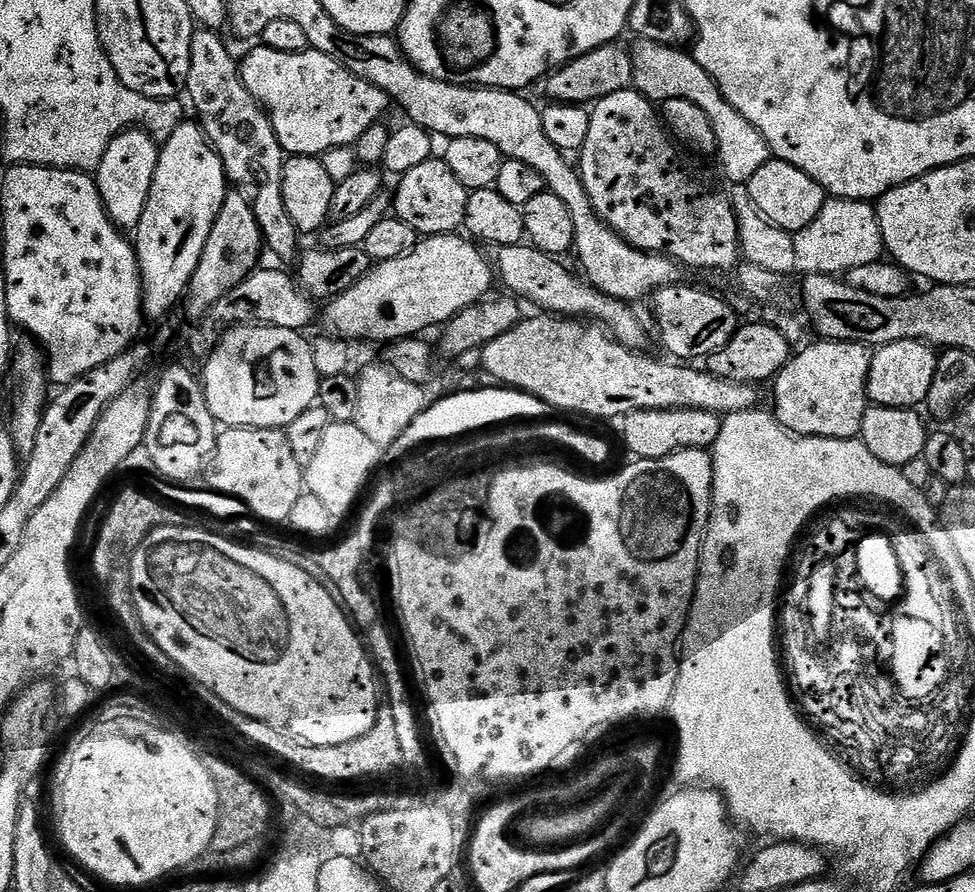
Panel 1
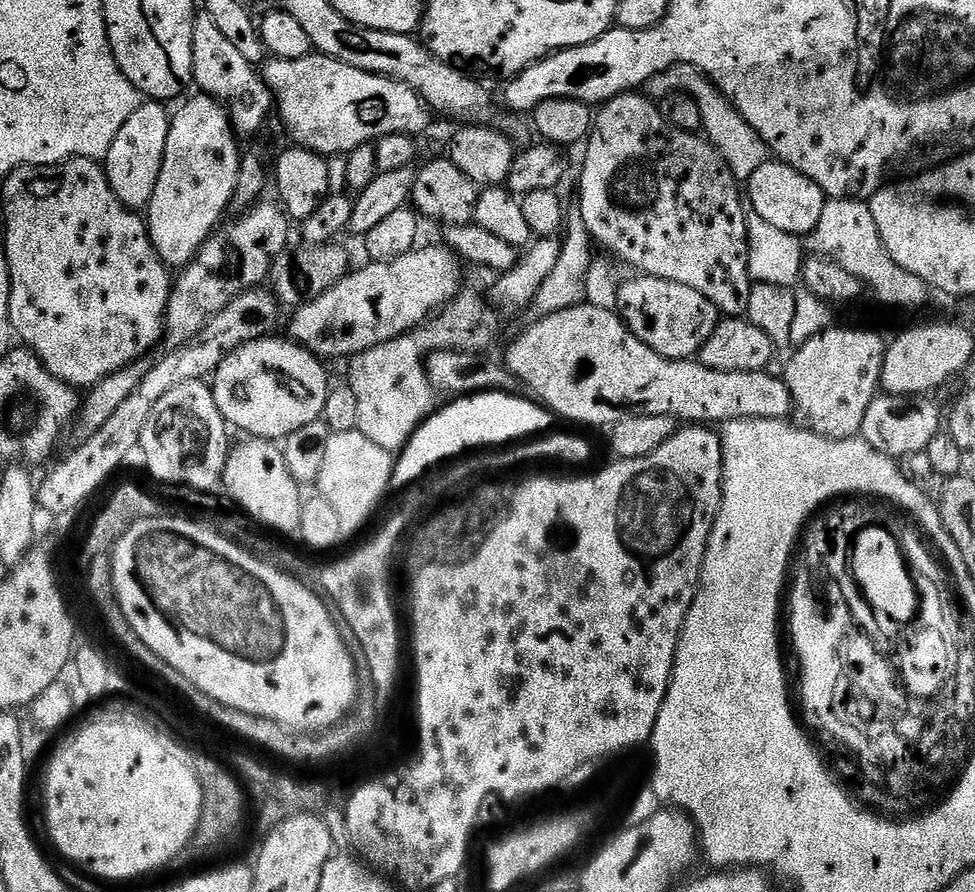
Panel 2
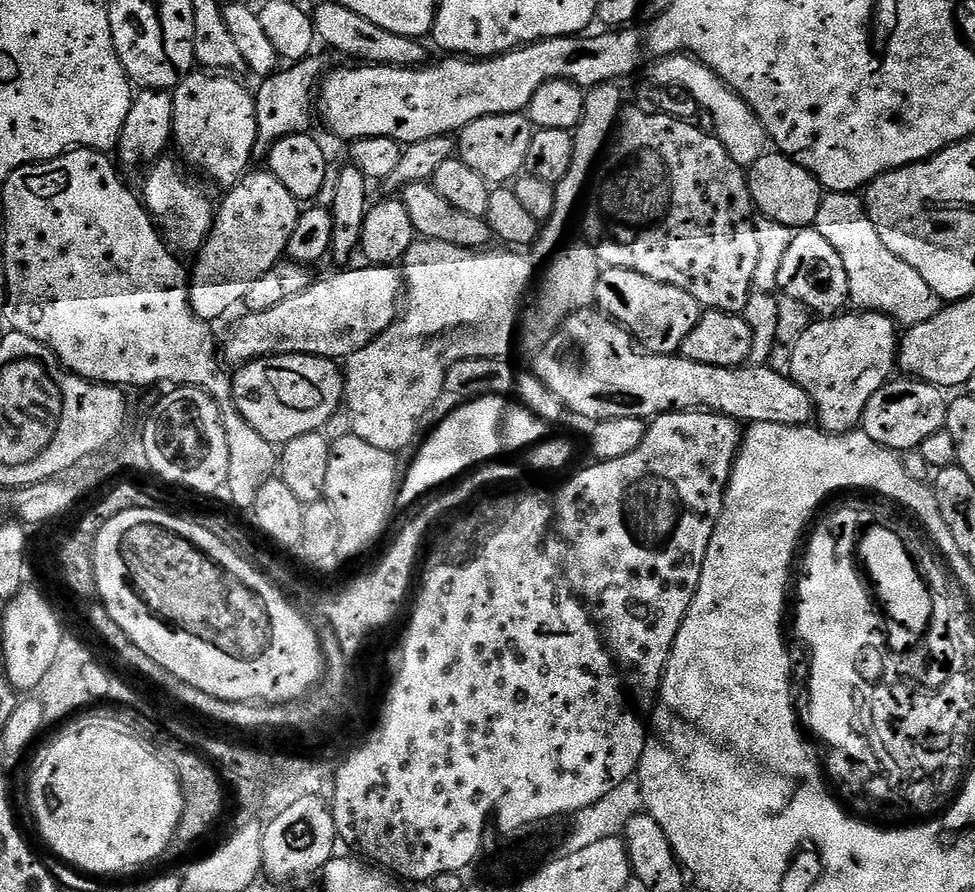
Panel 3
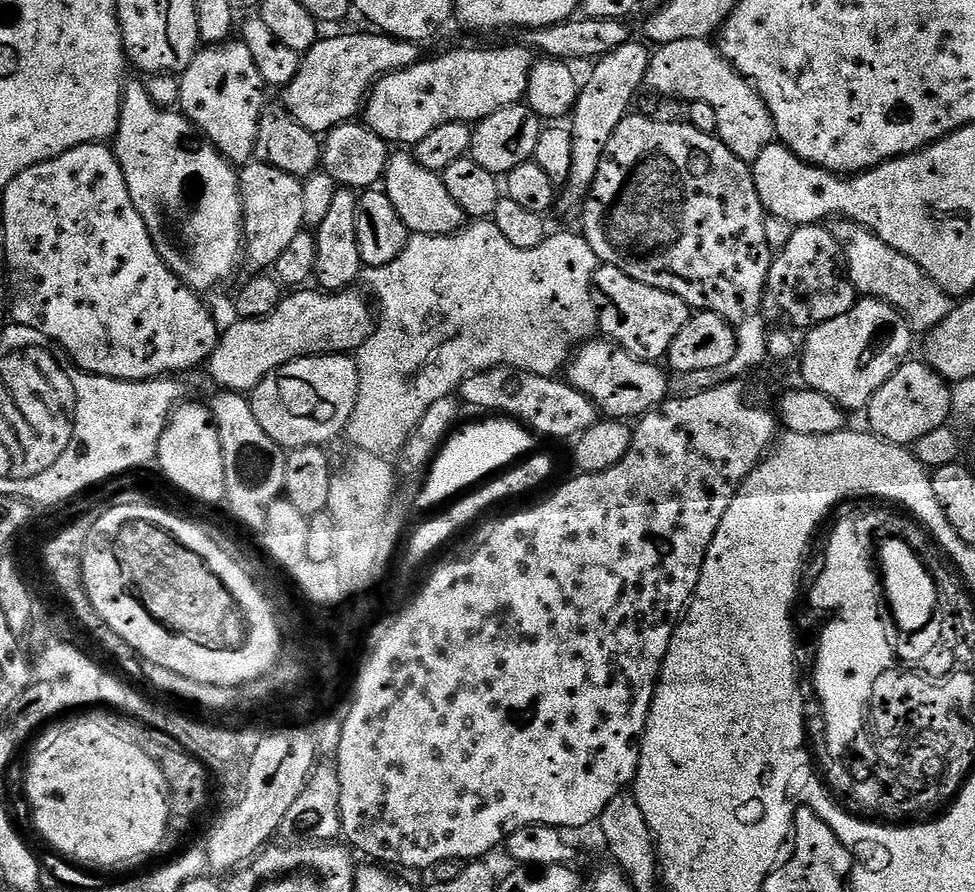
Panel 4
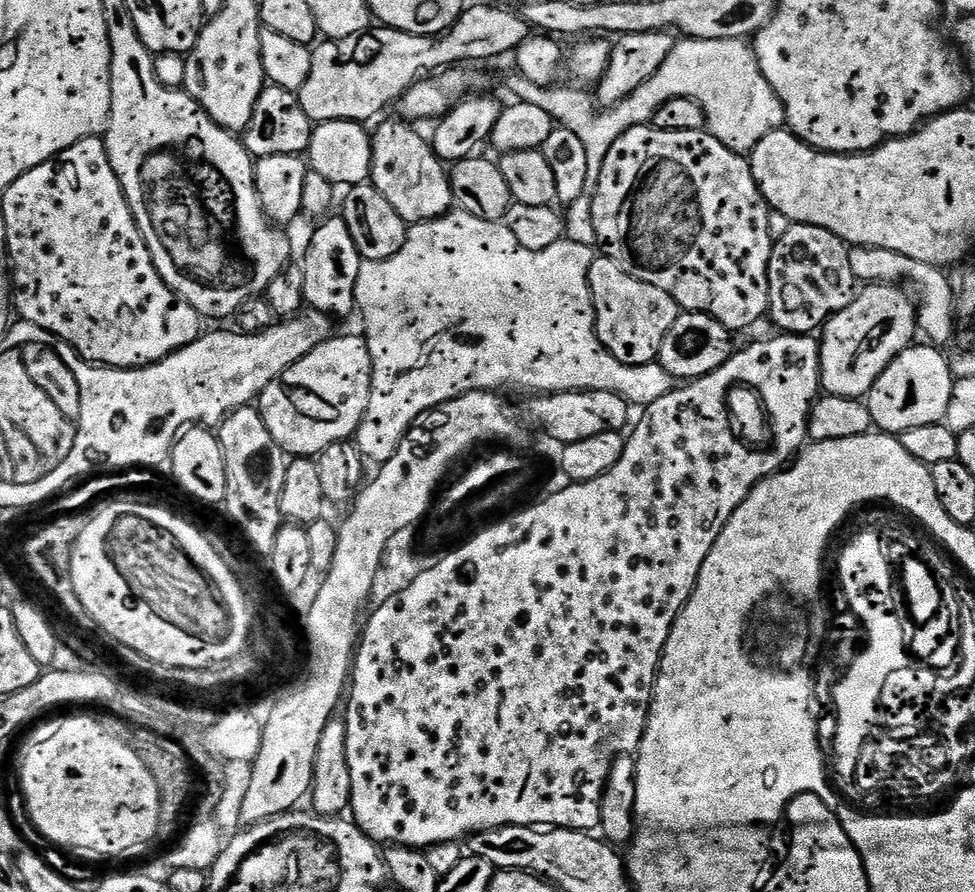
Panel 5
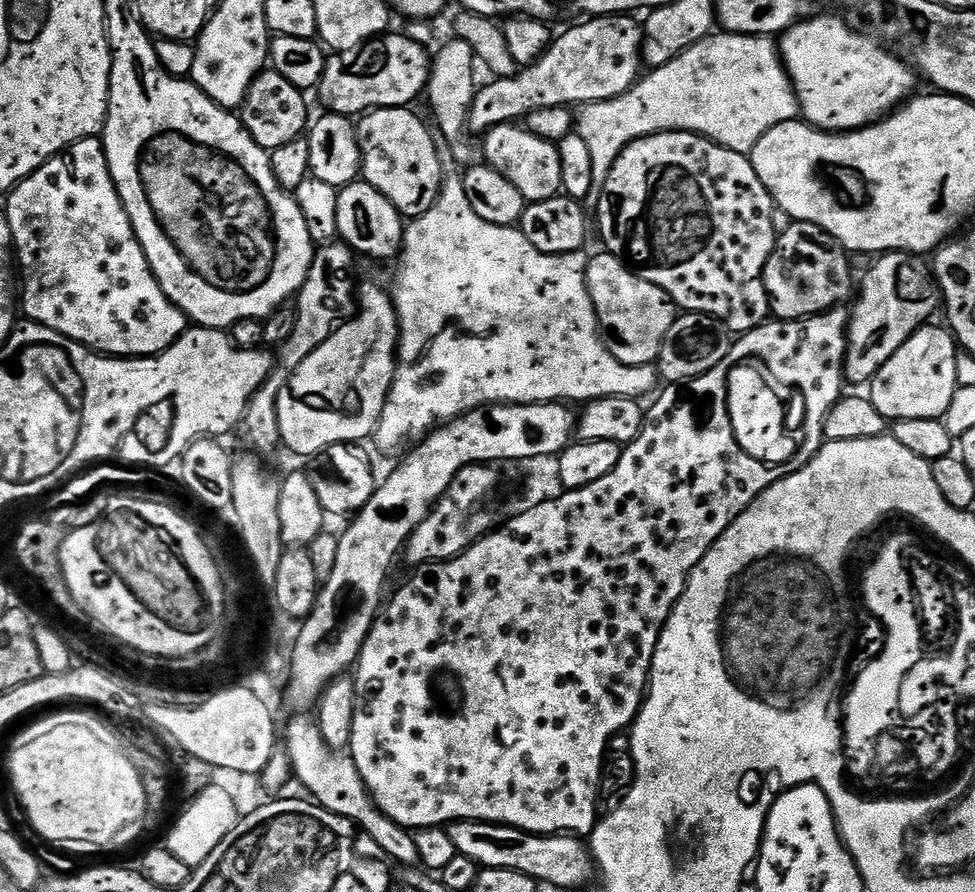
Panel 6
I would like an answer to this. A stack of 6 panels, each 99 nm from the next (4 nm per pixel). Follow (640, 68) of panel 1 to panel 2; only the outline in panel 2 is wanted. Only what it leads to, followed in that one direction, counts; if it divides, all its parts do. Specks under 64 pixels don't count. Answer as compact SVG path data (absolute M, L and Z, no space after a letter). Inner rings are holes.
M679 69L660 73L654 79L648 80L647 93L654 98L663 98L675 91L682 91L694 97L698 102L698 110L702 110L703 135L708 143L715 146L718 154L722 154L726 166L730 166L737 181L747 182L754 174L754 170L758 170L758 166L763 164L766 159L766 149L758 130L754 130L754 126L750 126L750 122L746 122L746 118L742 118L740 111L706 77L697 72L685 73L681 76L682 72Z

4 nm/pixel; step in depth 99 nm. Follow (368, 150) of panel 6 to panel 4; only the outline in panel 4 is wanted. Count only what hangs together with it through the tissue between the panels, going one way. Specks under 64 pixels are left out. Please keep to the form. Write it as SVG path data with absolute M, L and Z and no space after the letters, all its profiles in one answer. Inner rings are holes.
M396 150L389 155L388 168L384 171L382 191L394 202L398 218L407 226L409 233L417 236L452 236L466 226L462 206L450 198L441 173L426 170L408 150Z

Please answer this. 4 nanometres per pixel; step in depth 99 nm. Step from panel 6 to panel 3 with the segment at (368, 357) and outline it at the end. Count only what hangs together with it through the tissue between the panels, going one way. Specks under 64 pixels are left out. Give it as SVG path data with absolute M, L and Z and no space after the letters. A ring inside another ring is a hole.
M270 356L263 360L252 360L251 363L237 367L235 369L236 377L233 375L230 380L230 400L235 404L236 408L242 414L242 418L246 422L250 422L250 426L254 426L254 430L258 430L258 434L262 434L262 438L266 438L274 446L283 446L288 444L294 438L298 438L302 434L310 434L311 432L321 431L325 426L324 423L335 414L341 411L342 401L344 400L344 377L341 369L338 367L337 361L323 360L320 356Z

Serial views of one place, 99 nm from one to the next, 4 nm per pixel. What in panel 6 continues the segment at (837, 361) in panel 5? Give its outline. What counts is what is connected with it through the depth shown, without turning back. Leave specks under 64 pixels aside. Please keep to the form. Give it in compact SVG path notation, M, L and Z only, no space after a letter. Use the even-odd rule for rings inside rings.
M885 252L879 257L880 260L868 273L864 276L864 285L859 285L858 295L855 297L856 305L851 305L850 315L848 318L848 349L844 352L844 378L849 385L852 384L864 384L867 385L878 374L878 370L882 370L882 366L886 364L894 354L894 350L898 350L898 346L902 346L902 342L906 342L915 334L918 329L925 327L929 323L928 320L935 314L936 308L941 307L942 297L940 295L940 289L936 283L936 277L930 267L929 261L925 259L923 255L913 254L911 252Z

